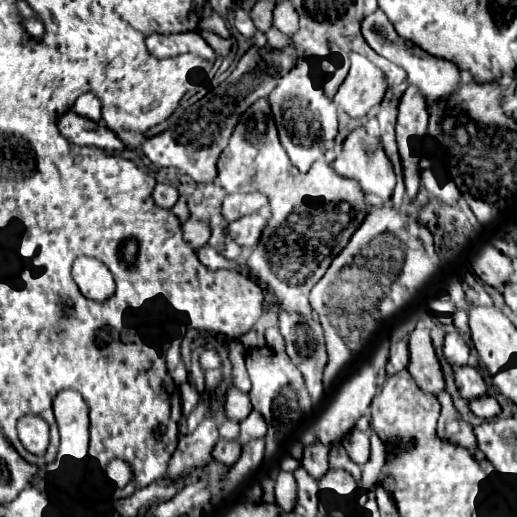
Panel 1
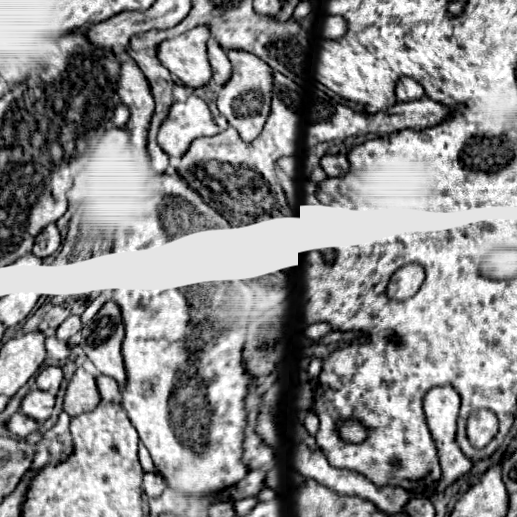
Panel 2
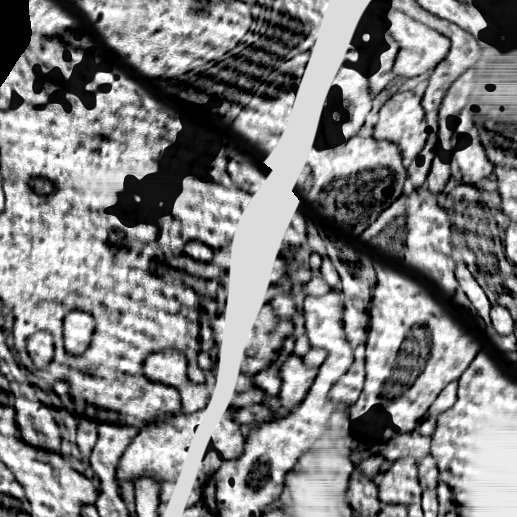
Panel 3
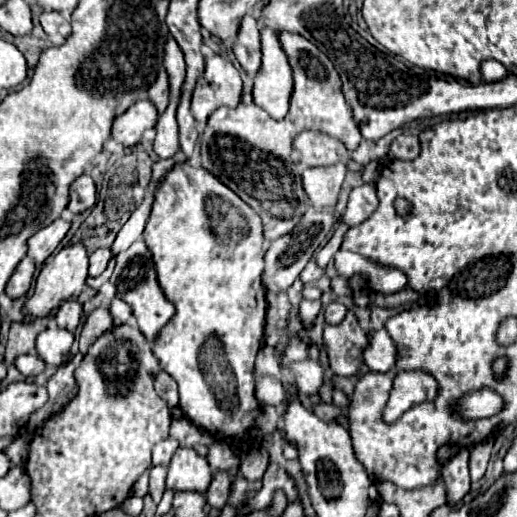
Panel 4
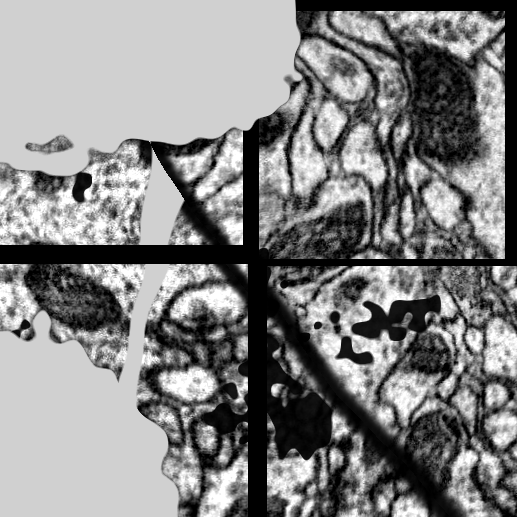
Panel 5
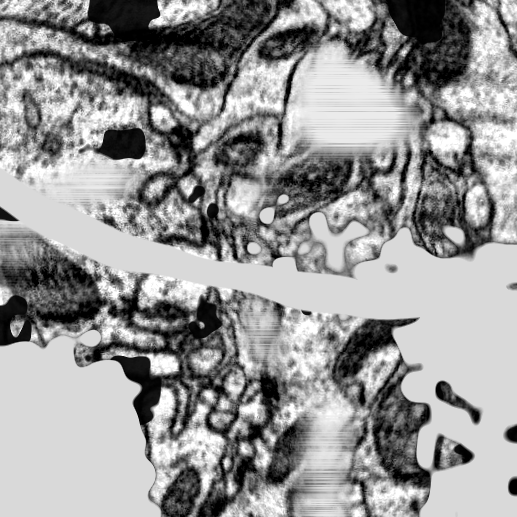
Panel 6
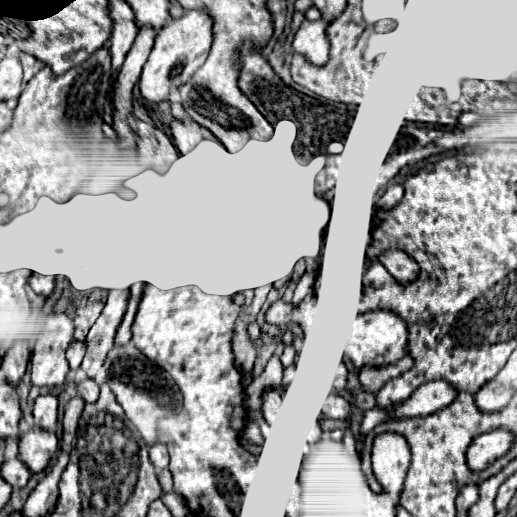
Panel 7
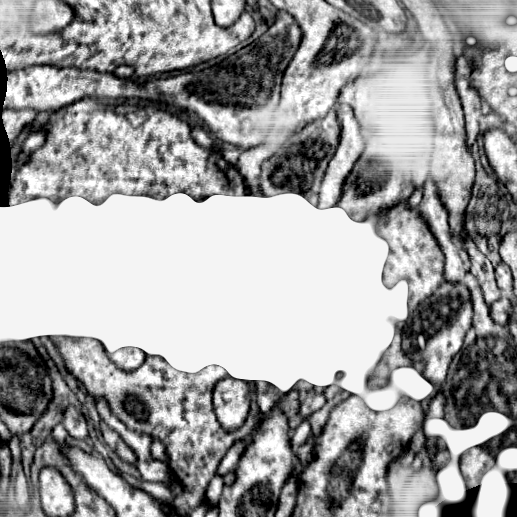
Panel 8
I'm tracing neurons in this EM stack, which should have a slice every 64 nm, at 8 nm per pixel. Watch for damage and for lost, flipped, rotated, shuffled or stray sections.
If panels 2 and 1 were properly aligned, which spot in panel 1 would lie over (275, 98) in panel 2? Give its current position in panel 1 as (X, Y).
(277, 124)

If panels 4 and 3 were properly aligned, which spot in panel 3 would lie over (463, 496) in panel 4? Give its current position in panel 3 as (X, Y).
(97, 469)

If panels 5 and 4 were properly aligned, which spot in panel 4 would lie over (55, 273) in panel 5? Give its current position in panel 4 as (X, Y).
(501, 253)

